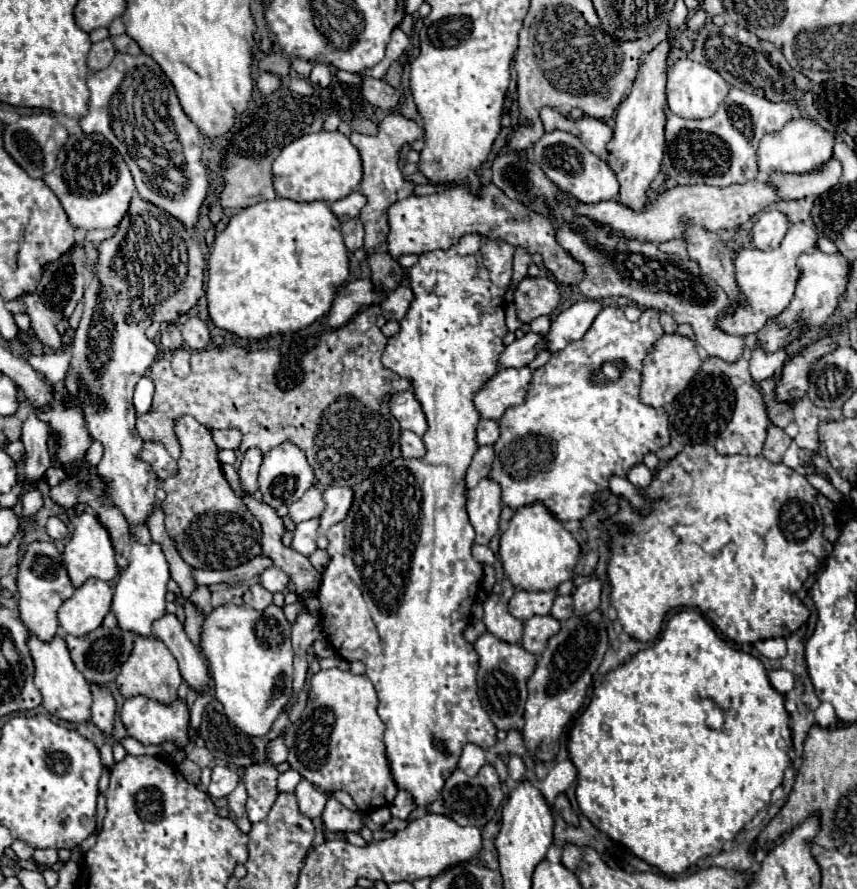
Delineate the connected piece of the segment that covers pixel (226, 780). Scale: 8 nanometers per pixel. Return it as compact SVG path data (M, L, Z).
M213 767L211 783L209 783L209 795L211 797L227 797L239 783L239 775L231 771L229 767Z

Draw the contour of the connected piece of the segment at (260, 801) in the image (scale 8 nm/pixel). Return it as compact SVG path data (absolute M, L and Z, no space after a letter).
M261 763L261 765L251 765L243 773L243 783L247 787L249 799L247 799L247 817L251 823L263 821L273 807L273 801L277 799L277 777L279 773L275 771L273 765Z

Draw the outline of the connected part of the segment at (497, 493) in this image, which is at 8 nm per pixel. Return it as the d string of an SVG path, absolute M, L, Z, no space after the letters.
M483 477L477 487L467 493L467 513L475 529L475 543L489 545L499 529L501 515L501 487L491 477Z

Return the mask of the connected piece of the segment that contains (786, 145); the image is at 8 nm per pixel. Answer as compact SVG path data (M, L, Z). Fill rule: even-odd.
M795 117L781 131L763 137L757 153L761 175L773 175L773 173L805 175L805 173L819 171L833 157L833 145L835 145L835 135L829 129L823 129L813 119Z

